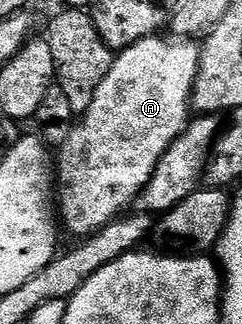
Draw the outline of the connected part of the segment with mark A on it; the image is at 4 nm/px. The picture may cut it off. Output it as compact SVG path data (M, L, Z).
M154 36L139 40L114 57L103 84L91 100L91 108L80 115L73 131L59 148L55 158L55 194L59 199L59 218L73 234L88 236L102 230L114 218L126 213L125 205L140 194L149 177L155 172L163 152L187 129L191 121L193 85L201 52L193 40L174 40L172 37Z

